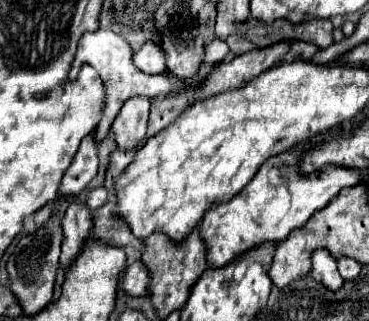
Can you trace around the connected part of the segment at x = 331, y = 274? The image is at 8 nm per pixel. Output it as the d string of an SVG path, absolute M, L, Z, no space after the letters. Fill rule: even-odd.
M314 249L312 251L312 271L310 271L310 275L332 291L340 289L340 285L344 283L344 279L340 277L340 273L336 269L336 259L326 249Z

